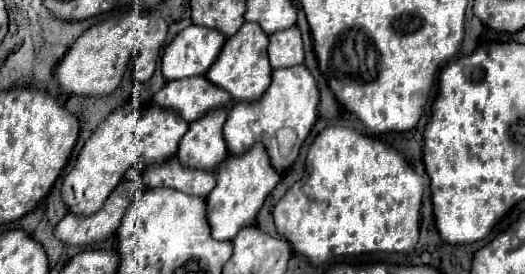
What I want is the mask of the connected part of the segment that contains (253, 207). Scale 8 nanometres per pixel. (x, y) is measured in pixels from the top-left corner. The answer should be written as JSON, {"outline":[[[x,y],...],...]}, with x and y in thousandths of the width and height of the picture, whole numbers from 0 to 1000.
{"outline":[[[497,518],[482,526],[482,540],[459,569],[436,569],[425,584],[413,613],[410,650],[413,672],[394,715],[394,810],[410,876],[440,876],[459,832],[486,818],[490,774],[497,766],[505,723],[535,657],[531,628],[516,606],[509,547]]]}

